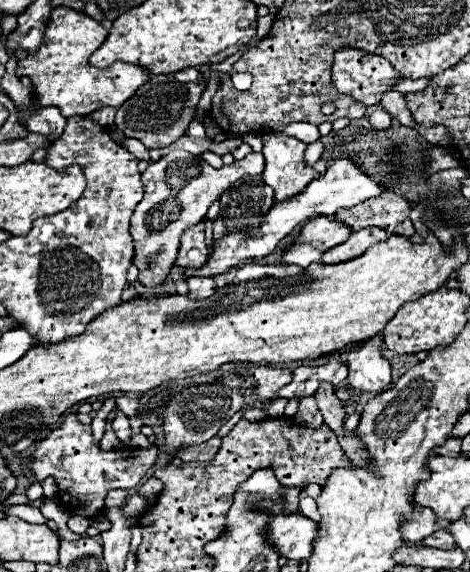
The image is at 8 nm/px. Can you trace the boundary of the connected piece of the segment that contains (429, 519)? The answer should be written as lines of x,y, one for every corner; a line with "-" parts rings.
414,506
414,516
410,522
402,524
402,534
404,534
406,542
418,542
418,540
424,540
426,536
430,536
432,532
448,528
448,526
450,526
450,522
434,518
432,510

